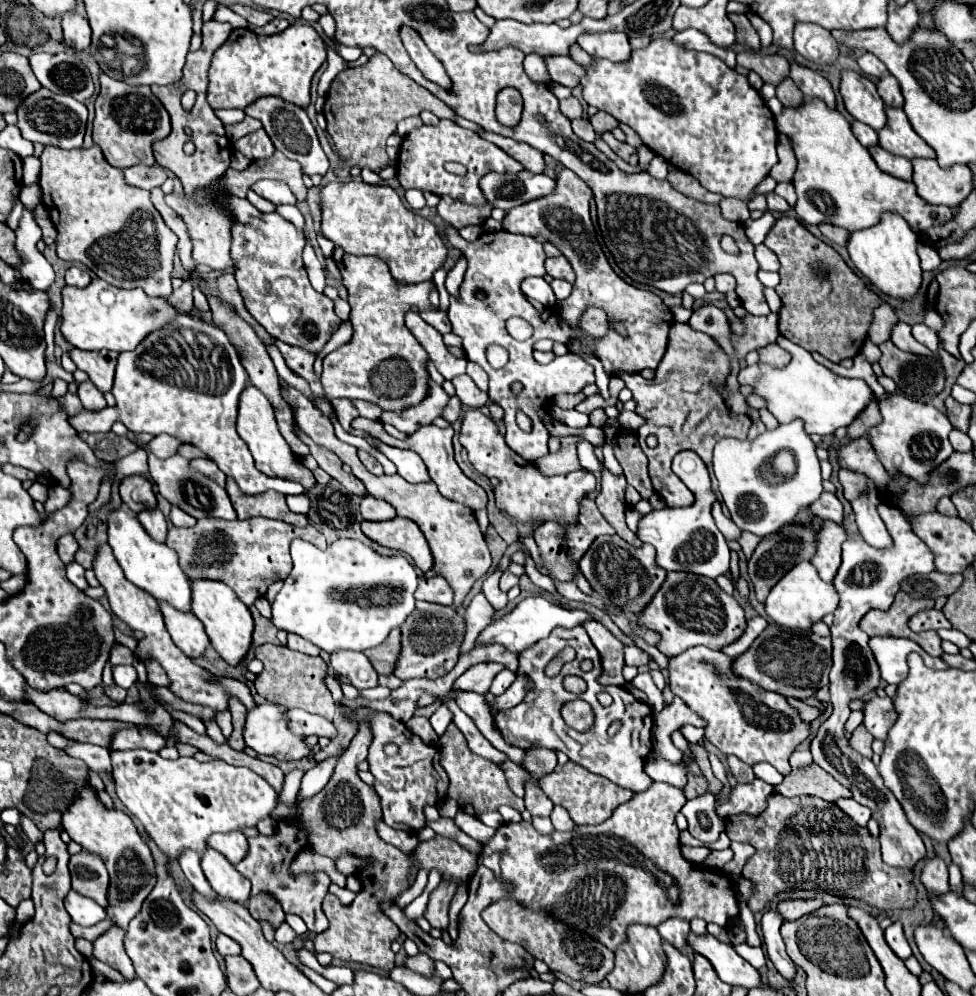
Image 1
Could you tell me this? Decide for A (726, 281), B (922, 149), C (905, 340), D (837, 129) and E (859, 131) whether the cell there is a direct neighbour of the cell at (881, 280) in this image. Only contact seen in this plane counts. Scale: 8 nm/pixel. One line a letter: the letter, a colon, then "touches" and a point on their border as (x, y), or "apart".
A: apart
B: apart
C: apart
D: touches (897, 214)
E: apart

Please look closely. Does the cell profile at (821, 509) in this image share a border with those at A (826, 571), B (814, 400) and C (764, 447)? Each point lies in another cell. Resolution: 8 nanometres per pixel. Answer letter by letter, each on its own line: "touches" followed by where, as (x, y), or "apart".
A: touches (830, 520)
B: apart
C: touches (815, 500)

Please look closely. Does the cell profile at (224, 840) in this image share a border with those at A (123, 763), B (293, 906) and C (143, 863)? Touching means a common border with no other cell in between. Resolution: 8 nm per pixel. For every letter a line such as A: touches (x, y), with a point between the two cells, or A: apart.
A: touches (219, 832)
B: touches (245, 853)
C: apart

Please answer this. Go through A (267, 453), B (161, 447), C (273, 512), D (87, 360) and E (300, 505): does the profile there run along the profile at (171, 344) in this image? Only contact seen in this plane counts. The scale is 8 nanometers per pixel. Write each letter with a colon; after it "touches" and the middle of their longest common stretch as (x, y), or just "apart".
A: touches (251, 453)
B: touches (171, 436)
C: touches (253, 494)
D: touches (114, 373)
E: touches (295, 494)

